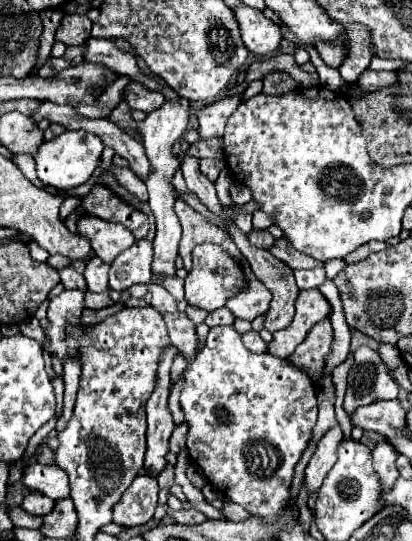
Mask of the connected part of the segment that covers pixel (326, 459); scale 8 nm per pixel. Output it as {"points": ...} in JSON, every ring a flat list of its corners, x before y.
{"points":[[335,424,333,428,329,428,325,432,325,436,317,442,317,450,311,456,307,468,305,468,305,484,309,488,309,492,319,490,323,478,327,476,327,472,333,468,333,464,337,462,337,448,339,442,343,440,343,432,341,426]]}

